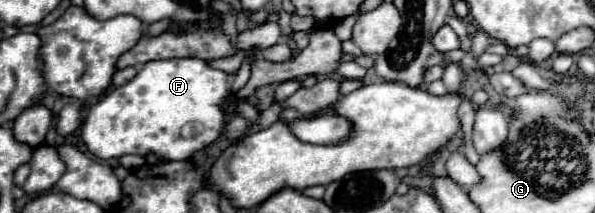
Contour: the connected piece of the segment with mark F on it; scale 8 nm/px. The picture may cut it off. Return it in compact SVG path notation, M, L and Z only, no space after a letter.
M165 59L145 63L139 73L121 87L103 95L81 125L81 137L87 151L99 159L119 159L123 155L157 155L165 161L185 161L195 151L211 145L225 131L225 101L231 95L229 75L213 69L201 59Z

